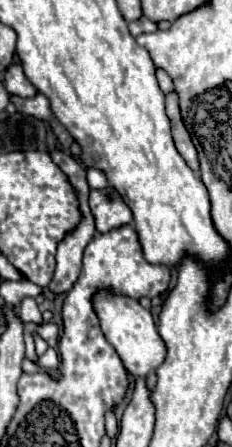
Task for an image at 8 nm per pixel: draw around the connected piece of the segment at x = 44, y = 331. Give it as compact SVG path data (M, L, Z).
M44 322L44 324L28 324L26 328L30 328L32 330L32 334L38 334L40 338L44 338L46 340L46 344L48 346L56 346L58 342L58 326L54 324L54 322Z

